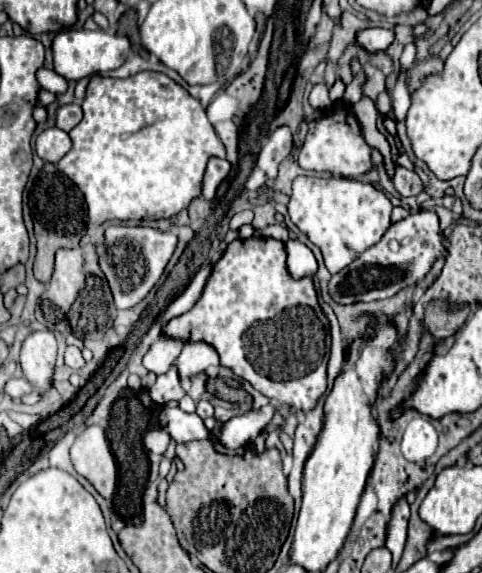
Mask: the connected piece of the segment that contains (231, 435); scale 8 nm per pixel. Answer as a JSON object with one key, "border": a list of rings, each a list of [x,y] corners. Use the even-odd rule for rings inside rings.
{"border":[[[266,404],[260,410],[250,410],[244,416],[236,416],[222,424],[220,444],[226,448],[242,448],[252,444],[252,440],[262,432],[262,428],[272,420],[276,414],[274,404]]]}

